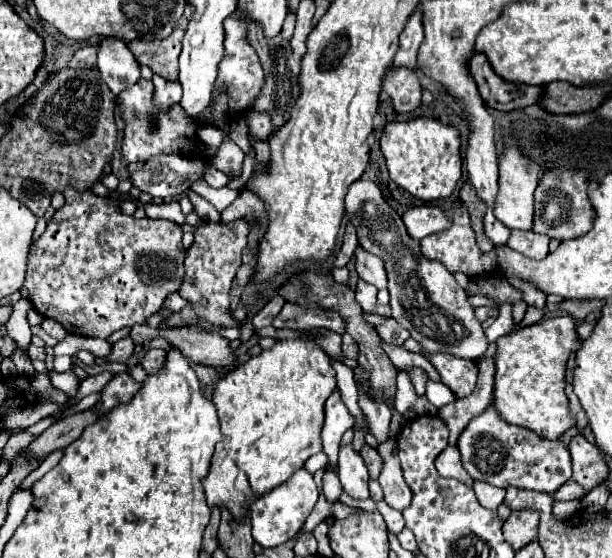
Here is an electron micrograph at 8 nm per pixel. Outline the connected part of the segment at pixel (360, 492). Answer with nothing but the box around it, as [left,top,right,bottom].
[339,444,369,498]

